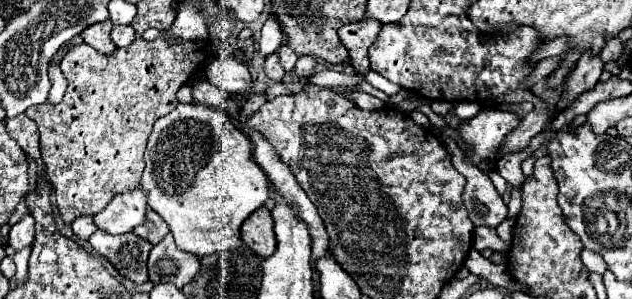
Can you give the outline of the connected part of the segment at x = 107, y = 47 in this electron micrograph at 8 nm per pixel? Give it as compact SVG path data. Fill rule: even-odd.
M107 19L107 21L103 21L103 23L95 23L95 25L87 27L87 29L81 33L81 37L85 39L87 45L91 45L93 49L97 49L99 53L111 55L111 53L117 49L115 43L113 43L111 37L109 37L111 27L113 27L113 25L111 25L111 21Z

